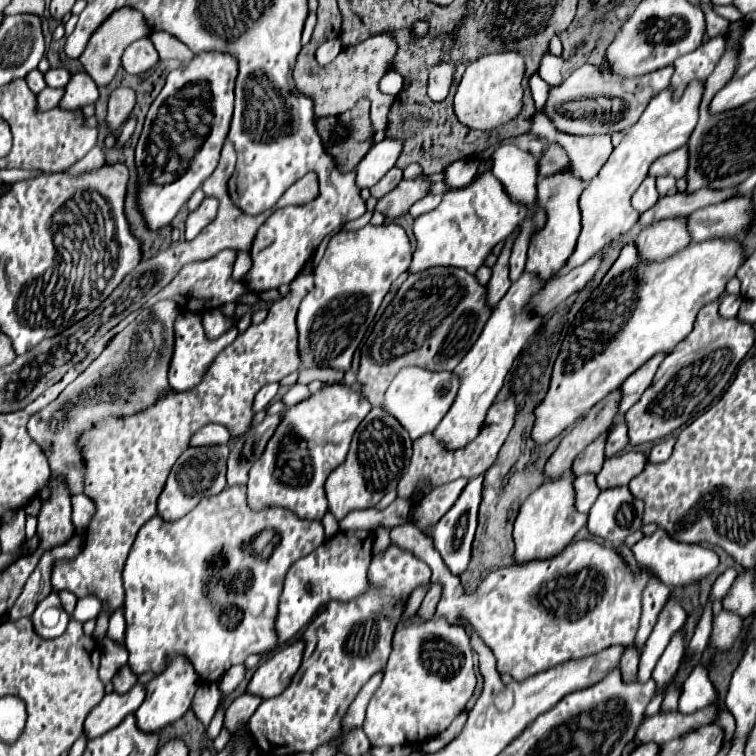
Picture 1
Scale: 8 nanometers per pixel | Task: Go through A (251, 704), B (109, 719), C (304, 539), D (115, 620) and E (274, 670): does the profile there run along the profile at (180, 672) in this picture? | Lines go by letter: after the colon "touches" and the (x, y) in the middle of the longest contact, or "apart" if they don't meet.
A: apart
B: touches (142, 701)
C: touches (187, 661)
D: apart
E: apart

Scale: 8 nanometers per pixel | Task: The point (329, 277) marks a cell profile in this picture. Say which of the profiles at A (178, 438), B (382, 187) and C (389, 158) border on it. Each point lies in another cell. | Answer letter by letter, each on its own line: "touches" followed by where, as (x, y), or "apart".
A: touches (296, 320)
B: apart
C: apart

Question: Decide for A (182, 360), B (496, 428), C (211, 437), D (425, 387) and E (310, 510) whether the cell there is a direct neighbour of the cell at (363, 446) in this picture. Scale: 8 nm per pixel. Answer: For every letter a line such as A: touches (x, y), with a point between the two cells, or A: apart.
A: apart
B: touches (408, 467)
C: apart
D: touches (398, 422)
E: touches (344, 459)

